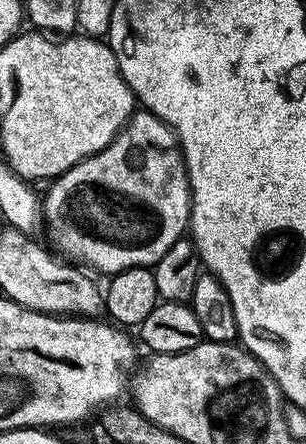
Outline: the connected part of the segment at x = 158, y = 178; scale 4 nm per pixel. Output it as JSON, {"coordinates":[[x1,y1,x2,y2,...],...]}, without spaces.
{"coordinates":[[145,108,129,115,126,125,119,130,118,135,111,138,107,146,102,147,100,152,87,156,82,162,73,163,69,170,63,170,60,177,53,179,49,186,50,191,44,194,44,210,49,221,50,218,54,221,59,236,70,245,72,253,83,258,87,262,87,267,95,266,96,269,103,270,106,276,116,275,121,270,133,266,153,267,154,263,160,260,160,256,164,256,164,252,168,252,168,248,172,248,172,244,187,233,190,225,190,178,186,175,186,162,182,158,182,147,178,145,178,135,169,124,161,122]]}

